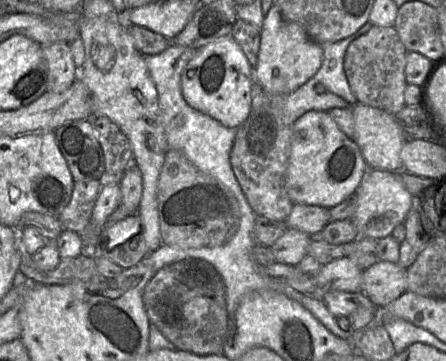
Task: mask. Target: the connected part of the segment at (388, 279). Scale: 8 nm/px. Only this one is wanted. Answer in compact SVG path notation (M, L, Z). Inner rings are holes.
M378 261L362 273L362 292L377 306L384 307L407 291L406 269L398 263Z

